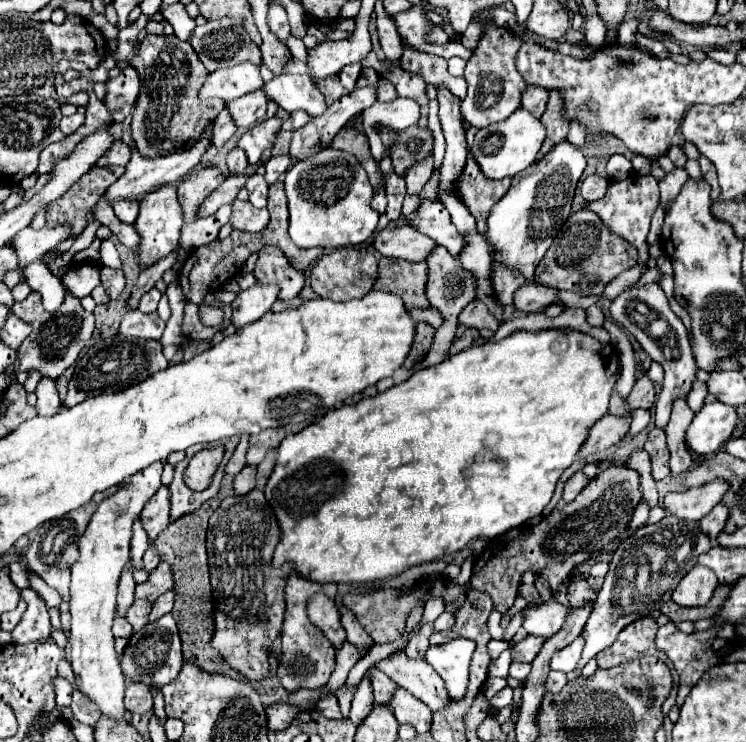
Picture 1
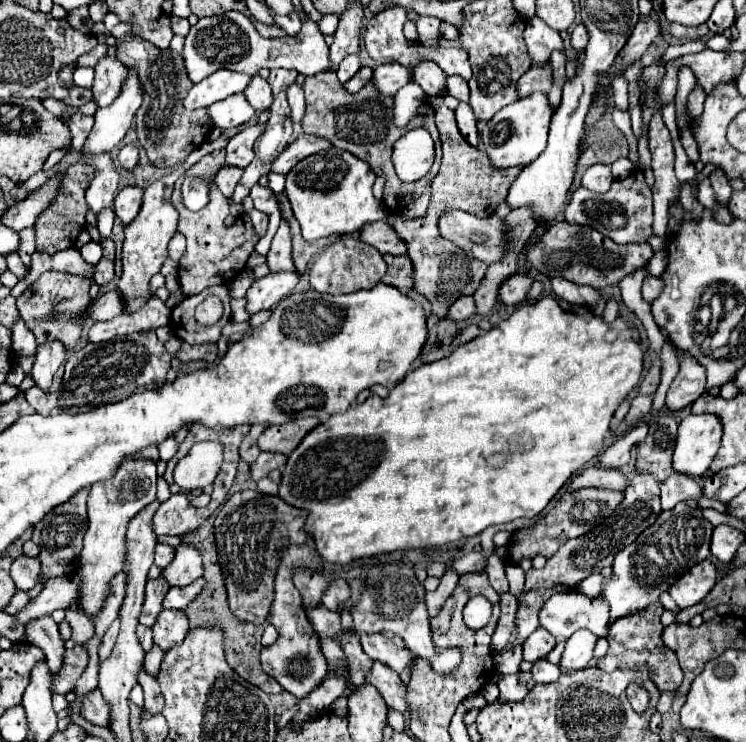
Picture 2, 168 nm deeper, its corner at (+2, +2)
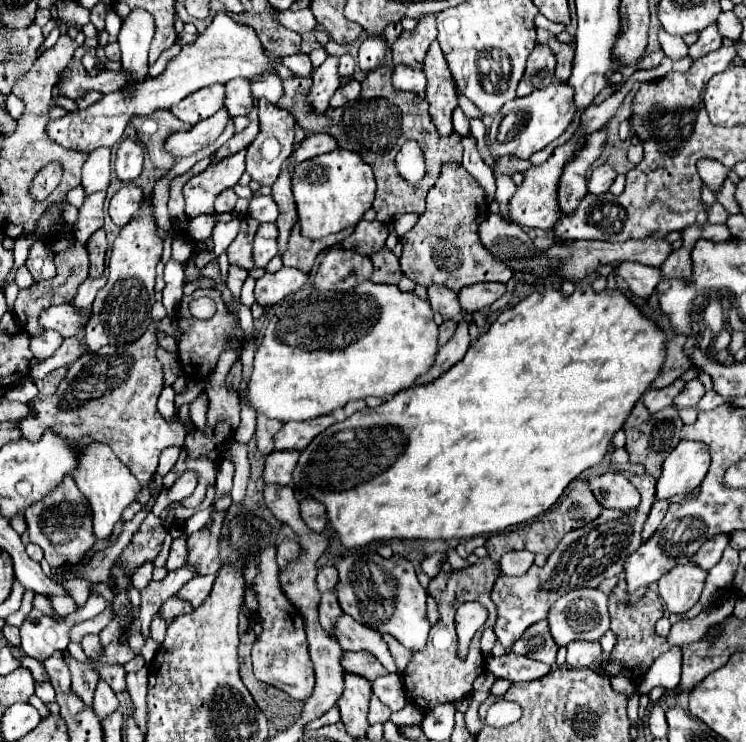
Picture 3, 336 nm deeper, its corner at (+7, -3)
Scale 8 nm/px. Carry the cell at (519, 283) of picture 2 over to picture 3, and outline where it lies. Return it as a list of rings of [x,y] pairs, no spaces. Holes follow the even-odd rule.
[[[477,283],[473,287],[465,287],[465,291],[459,293],[461,307],[471,311],[481,311],[485,307],[491,307],[499,297],[503,297],[507,291],[505,283]]]

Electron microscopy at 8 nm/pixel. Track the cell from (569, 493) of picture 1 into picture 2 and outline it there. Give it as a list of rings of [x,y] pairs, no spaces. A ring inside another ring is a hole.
[[[588,466],[580,474],[576,474],[570,482],[570,492],[580,490],[580,488],[608,488],[608,490],[618,490],[624,492],[628,486],[628,478],[616,470],[616,468],[598,468],[598,466]]]

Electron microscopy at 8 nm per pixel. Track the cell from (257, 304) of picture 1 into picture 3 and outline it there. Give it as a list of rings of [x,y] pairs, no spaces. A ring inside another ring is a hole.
[[[281,267],[277,273],[265,273],[261,279],[257,279],[255,301],[261,307],[275,305],[281,299],[285,299],[289,293],[295,293],[297,289],[301,289],[301,285],[307,279],[309,275],[305,275],[303,271],[289,269],[289,267]]]

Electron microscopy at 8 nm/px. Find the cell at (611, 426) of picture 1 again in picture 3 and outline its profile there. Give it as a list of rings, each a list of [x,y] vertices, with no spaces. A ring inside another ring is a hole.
[[[677,379],[669,387],[663,387],[663,389],[647,389],[643,395],[643,405],[647,407],[649,413],[657,413],[673,403],[673,397],[681,391],[681,387],[683,387],[683,381]]]

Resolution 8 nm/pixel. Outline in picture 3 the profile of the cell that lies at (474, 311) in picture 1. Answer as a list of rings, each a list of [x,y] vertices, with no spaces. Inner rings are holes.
[[[429,287],[429,301],[433,311],[439,311],[443,315],[443,319],[457,319],[461,315],[461,303],[459,303],[459,295],[445,289],[445,287]]]

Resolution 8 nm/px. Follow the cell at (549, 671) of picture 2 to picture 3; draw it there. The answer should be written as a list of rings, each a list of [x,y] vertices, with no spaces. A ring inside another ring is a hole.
[[[505,653],[501,657],[489,657],[487,669],[495,677],[509,679],[513,683],[523,683],[523,681],[535,681],[545,677],[551,671],[551,665],[537,663],[527,657],[519,657],[515,653]]]

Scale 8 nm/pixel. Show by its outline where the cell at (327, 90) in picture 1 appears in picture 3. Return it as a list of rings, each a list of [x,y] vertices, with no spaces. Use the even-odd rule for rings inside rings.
[[[381,65],[363,79],[363,91],[355,101],[349,101],[343,107],[329,107],[323,113],[313,113],[313,107],[309,103],[309,91],[311,91],[311,79],[309,77],[289,77],[283,81],[285,95],[279,101],[281,109],[287,109],[295,119],[297,125],[305,133],[327,133],[331,135],[341,149],[349,149],[353,153],[359,153],[365,163],[373,167],[375,179],[377,179],[377,191],[373,207],[377,211],[377,221],[389,225],[395,223],[405,213],[423,213],[425,211],[425,197],[427,191],[435,185],[439,171],[445,163],[455,161],[461,163],[461,141],[459,135],[453,133],[449,137],[441,137],[427,113],[427,101],[421,95],[413,95],[407,91],[395,91],[389,83],[391,67]],[[409,139],[415,139],[421,149],[425,151],[427,163],[427,175],[421,179],[415,187],[401,181],[397,169],[395,169],[395,155],[401,149],[401,145]]]

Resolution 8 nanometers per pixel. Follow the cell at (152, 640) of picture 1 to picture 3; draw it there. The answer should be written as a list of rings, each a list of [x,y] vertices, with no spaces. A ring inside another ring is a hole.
[[[171,597],[171,599],[167,599],[165,603],[163,603],[163,607],[159,609],[159,615],[167,621],[167,623],[171,623],[173,619],[177,619],[179,615],[185,615],[185,613],[191,613],[193,609],[189,607],[189,603],[185,603],[185,601],[181,601],[181,599],[177,599],[177,597]]]

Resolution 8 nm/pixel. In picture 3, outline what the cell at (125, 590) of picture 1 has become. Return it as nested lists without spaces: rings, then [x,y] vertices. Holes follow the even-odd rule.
[[[99,679],[97,691],[95,691],[95,701],[93,701],[93,711],[99,715],[99,719],[103,719],[105,715],[113,713],[117,705],[119,705],[119,701],[117,701],[115,693],[111,691],[111,687],[105,683],[105,679]]]

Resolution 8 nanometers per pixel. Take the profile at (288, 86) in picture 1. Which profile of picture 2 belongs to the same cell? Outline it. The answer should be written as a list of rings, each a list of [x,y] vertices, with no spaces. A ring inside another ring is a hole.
[[[258,74],[252,76],[250,86],[246,86],[246,90],[244,90],[244,96],[246,96],[246,100],[250,102],[250,106],[254,106],[256,112],[268,110],[270,104],[272,104],[270,84],[268,84],[264,78],[260,78]]]

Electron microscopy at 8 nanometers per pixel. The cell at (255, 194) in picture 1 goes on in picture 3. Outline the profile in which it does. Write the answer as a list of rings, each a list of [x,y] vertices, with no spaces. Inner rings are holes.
[[[257,195],[249,201],[249,211],[247,213],[261,223],[275,222],[275,219],[277,219],[277,205],[269,195]]]

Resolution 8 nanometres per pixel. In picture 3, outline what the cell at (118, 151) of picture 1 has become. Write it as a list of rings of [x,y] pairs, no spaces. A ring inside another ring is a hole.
[[[125,139],[119,143],[117,159],[115,159],[115,173],[121,181],[131,181],[141,175],[143,167],[143,149],[137,141]]]

